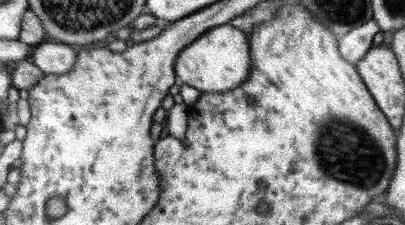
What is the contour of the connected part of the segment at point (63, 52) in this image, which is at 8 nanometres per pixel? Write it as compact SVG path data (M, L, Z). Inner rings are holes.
M47 39L34 47L29 60L35 63L35 66L45 75L60 75L73 68L76 53L68 44Z

